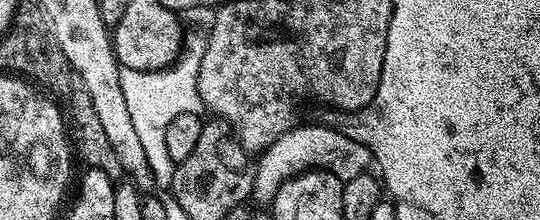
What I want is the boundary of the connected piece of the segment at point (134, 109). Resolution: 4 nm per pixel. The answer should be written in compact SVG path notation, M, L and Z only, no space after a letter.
M189 34L184 40L179 59L162 71L149 71L147 75L136 75L136 99L126 99L134 130L138 132L138 137L142 141L148 167L157 184L171 184L174 170L170 153L166 153L166 125L170 125L170 121L174 121L174 117L179 117L182 113L197 113L201 110L198 75L205 44L206 39L203 34Z

